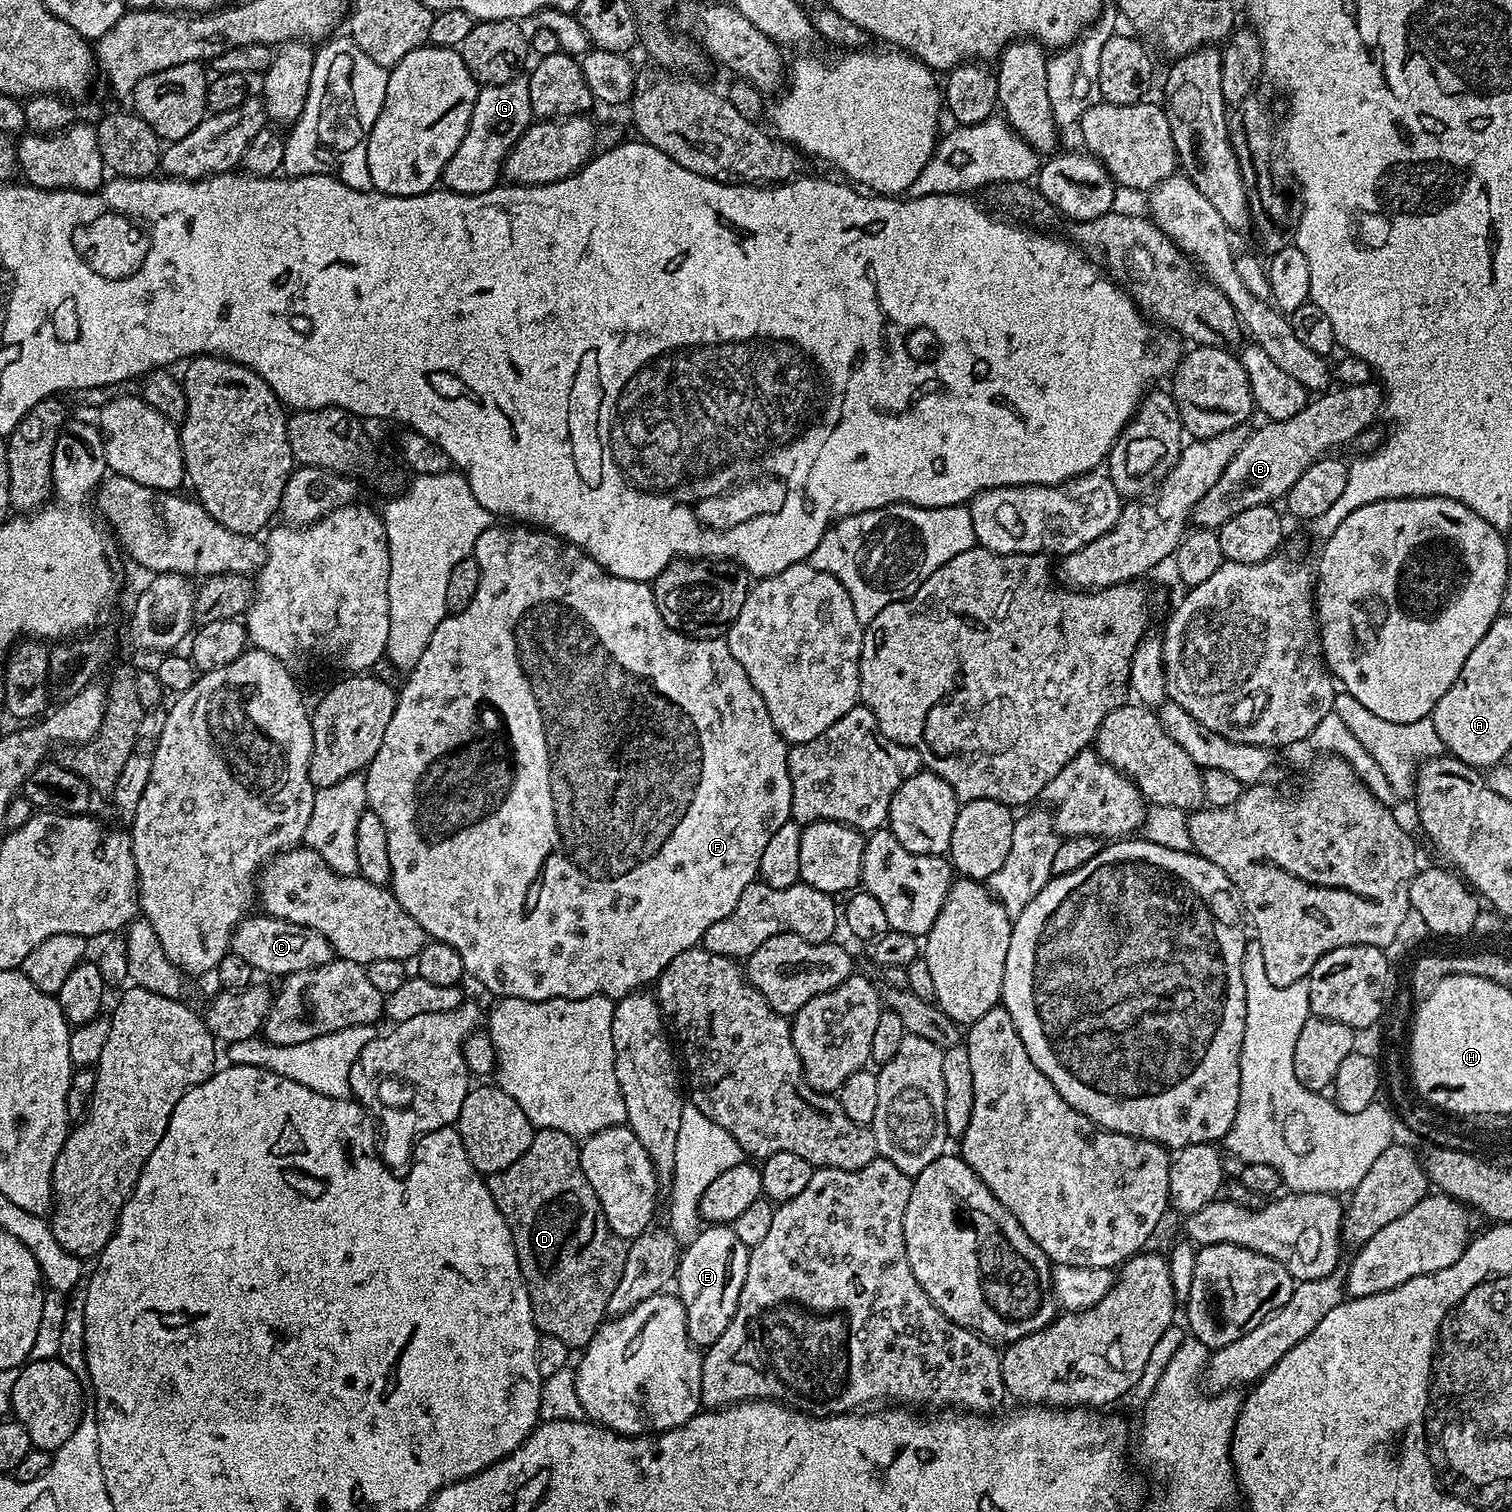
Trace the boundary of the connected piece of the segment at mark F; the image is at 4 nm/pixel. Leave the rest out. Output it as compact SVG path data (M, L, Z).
M512 526L516 528L487 528L476 540L474 559L480 567L478 578L478 594L474 594L474 602L466 606L466 610L453 612L445 616L442 622L430 634L430 642L426 646L422 658L418 658L418 666L407 673L404 685L399 685L394 714L390 718L390 726L386 726L386 734L382 734L382 746L378 746L378 754L368 764L363 773L366 786L368 808L378 818L382 818L382 826L386 826L386 842L390 850L390 870L392 878L390 891L398 898L402 910L422 926L425 937L440 940L446 946L454 946L462 958L462 966L469 977L473 976L488 992L493 992L496 998L526 998L527 1000L553 1000L566 998L590 998L591 996L609 996L615 1002L631 992L643 989L659 980L664 968L678 954L697 947L703 941L706 930L714 926L734 906L738 906L738 898L742 898L742 890L750 886L760 875L762 853L770 838L782 830L784 824L792 820L792 791L790 790L790 770L788 769L789 743L778 734L770 714L766 710L766 702L762 702L762 694L754 690L754 682L746 678L746 670L742 670L738 658L730 654L727 639L693 638L682 632L675 632L658 614L656 599L651 587L643 580L627 580L618 578L607 572L601 564L594 562L579 548L568 540L556 536L553 532L541 530L535 526Z

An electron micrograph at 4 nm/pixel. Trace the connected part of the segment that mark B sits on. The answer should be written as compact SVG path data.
M1379 383L1346 384L1337 387L1337 389L1337 392L1328 390L1309 399L1304 409L1298 414L1294 414L1294 418L1264 422L1257 432L1253 431L1245 444L1234 454L1234 458L1226 466L1226 470L1222 470L1218 482L1214 482L1214 486L1210 486L1210 490L1206 490L1206 494L1202 494L1198 506L1194 506L1192 511L1191 523L1197 529L1218 530L1226 522L1230 522L1230 518L1234 518L1234 514L1242 514L1242 510L1250 510L1250 506L1272 504L1279 496L1280 499L1287 497L1290 486L1294 486L1294 482L1298 482L1298 478L1302 478L1302 470L1306 470L1321 456L1336 450L1339 444L1344 444L1347 440L1355 441L1361 432L1371 429L1376 415L1379 412L1381 415L1386 404Z

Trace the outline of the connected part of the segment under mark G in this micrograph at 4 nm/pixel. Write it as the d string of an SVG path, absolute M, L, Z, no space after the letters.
M515 76L510 82L483 85L476 93L474 114L466 130L466 138L454 150L450 162L446 162L442 184L449 192L482 194L501 183L504 170L504 159L510 150L522 138L522 134L534 123L530 106L530 86L528 76Z

